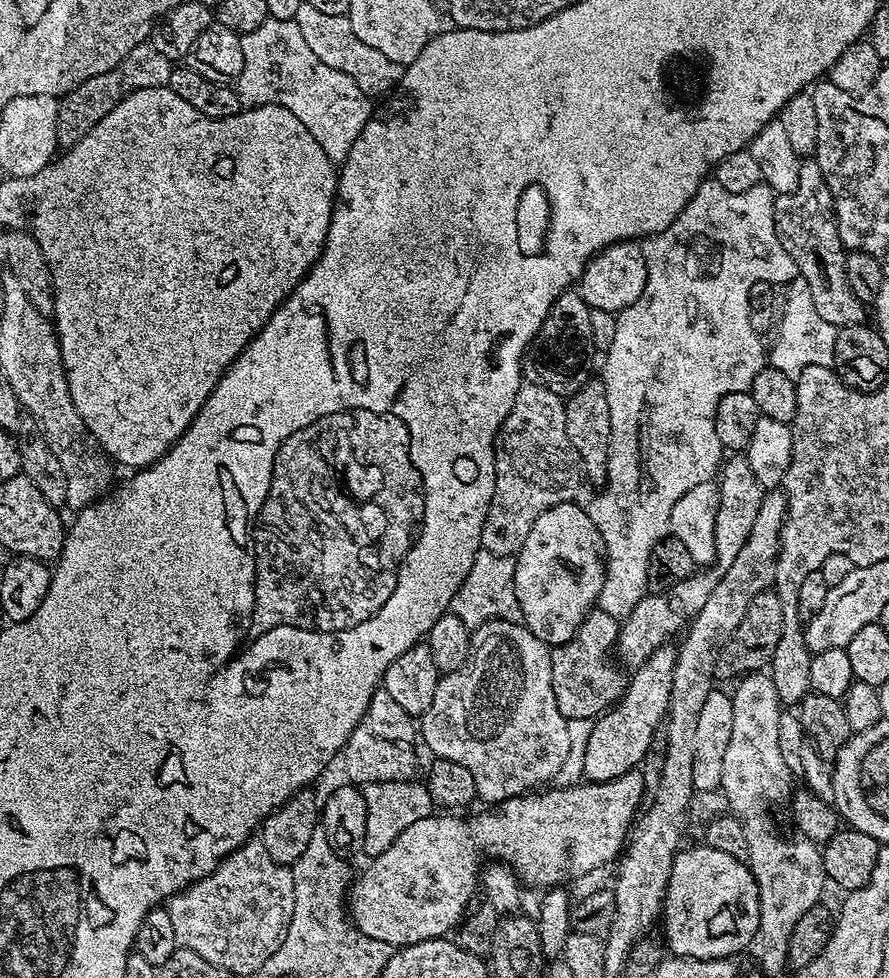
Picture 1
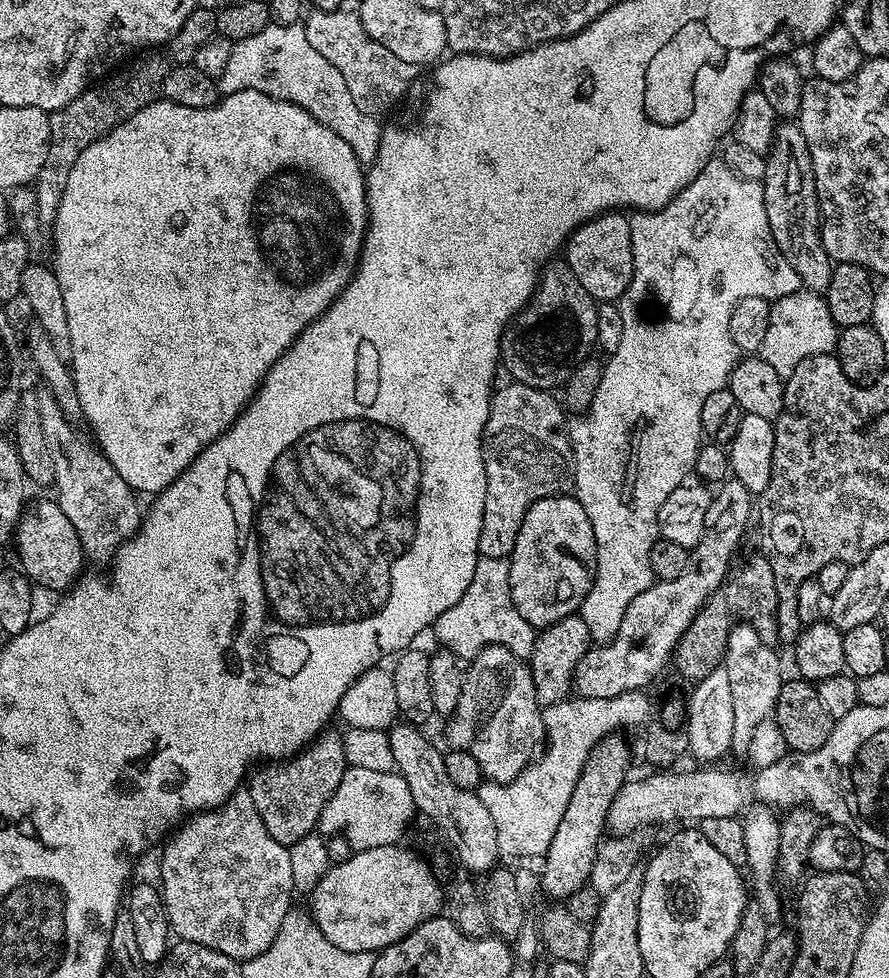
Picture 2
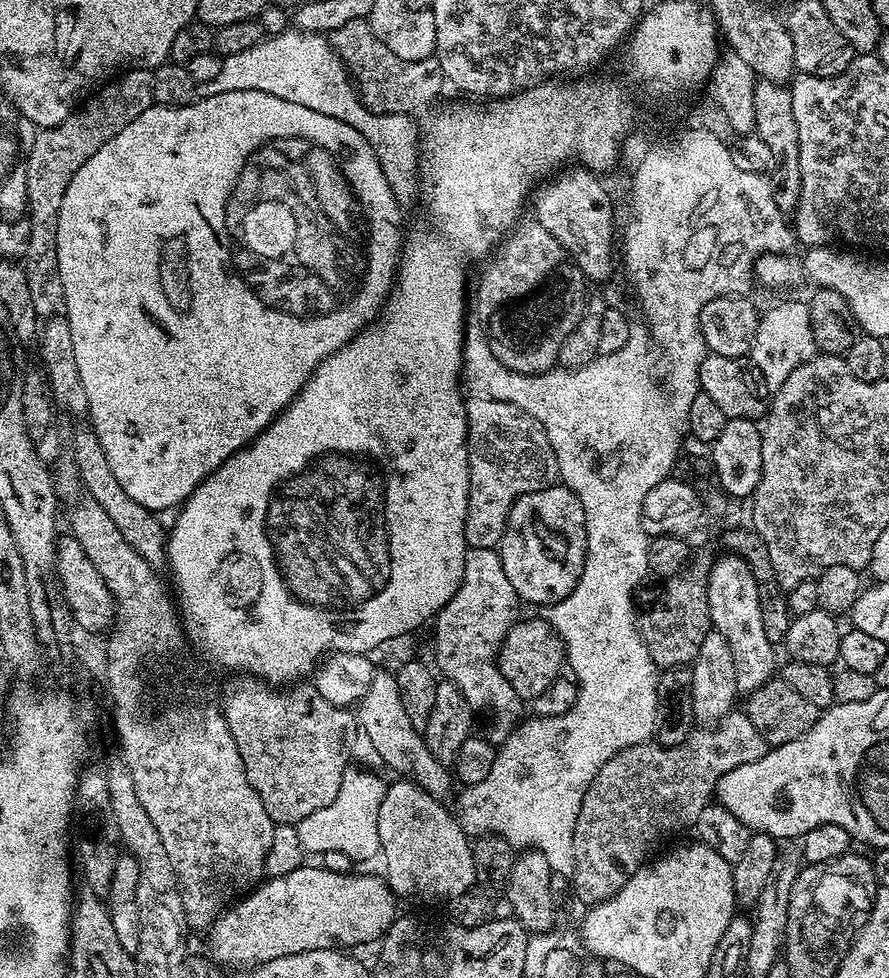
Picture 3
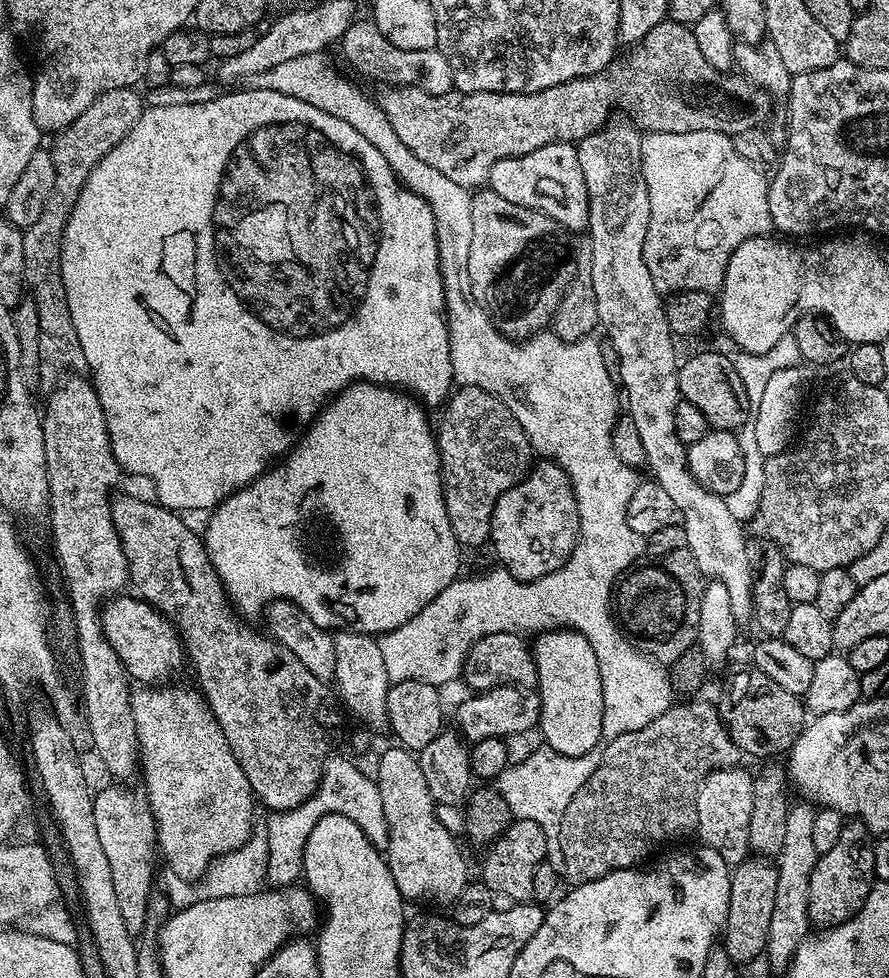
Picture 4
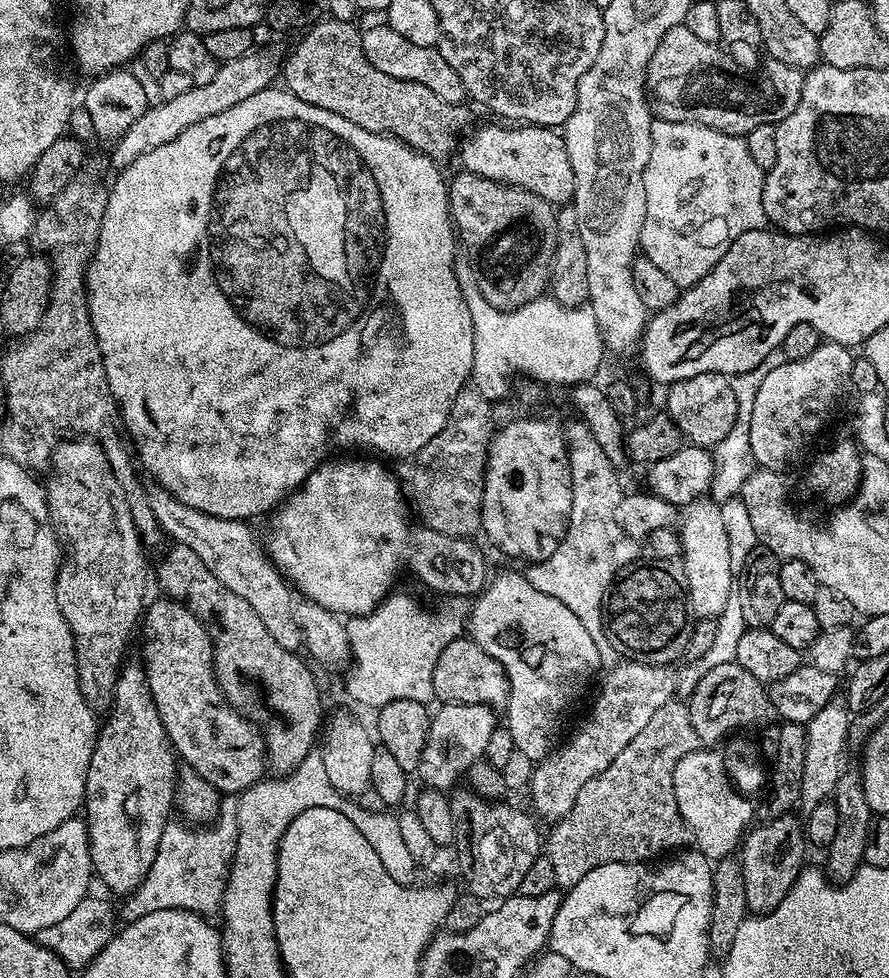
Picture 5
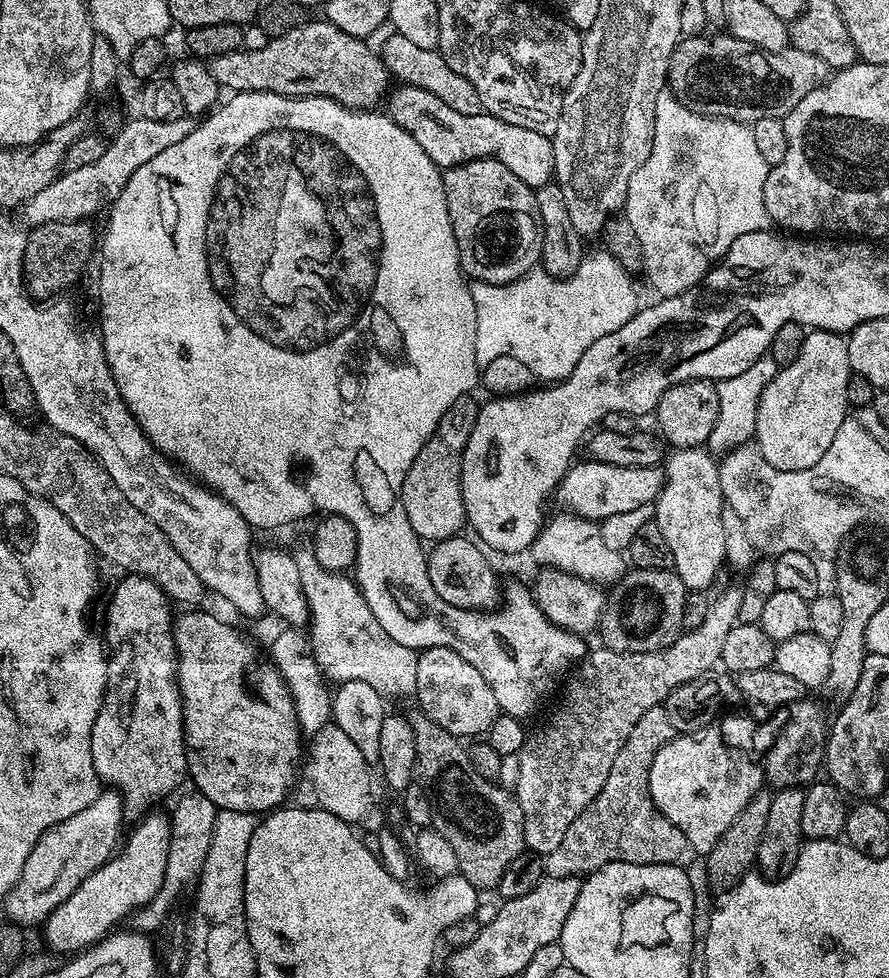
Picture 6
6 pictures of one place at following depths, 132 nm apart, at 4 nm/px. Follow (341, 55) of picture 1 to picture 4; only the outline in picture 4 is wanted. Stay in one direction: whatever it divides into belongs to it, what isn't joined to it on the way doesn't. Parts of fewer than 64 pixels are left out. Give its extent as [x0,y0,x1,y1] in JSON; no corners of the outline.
[342,18,453,94]

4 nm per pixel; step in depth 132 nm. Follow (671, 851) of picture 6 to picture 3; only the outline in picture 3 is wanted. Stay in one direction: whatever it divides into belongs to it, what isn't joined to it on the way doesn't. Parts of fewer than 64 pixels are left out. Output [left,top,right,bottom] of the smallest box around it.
[573,710,769,906]

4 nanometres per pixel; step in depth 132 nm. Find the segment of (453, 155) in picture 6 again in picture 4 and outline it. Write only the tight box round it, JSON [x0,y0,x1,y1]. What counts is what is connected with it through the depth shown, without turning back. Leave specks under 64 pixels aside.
[487,143,590,233]

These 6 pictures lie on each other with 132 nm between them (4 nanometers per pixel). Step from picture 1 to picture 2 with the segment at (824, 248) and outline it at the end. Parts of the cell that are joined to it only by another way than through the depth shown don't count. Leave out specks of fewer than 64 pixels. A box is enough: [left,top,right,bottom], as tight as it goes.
[762,123,834,293]

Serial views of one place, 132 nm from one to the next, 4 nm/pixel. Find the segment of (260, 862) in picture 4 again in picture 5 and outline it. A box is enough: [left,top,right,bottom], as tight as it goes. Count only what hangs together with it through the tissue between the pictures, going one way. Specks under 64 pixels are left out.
[118,799,238,921]

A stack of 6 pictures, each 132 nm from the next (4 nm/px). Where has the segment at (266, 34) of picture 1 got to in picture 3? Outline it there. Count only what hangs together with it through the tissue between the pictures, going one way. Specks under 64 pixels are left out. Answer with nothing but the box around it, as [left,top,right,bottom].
[194,30,421,206]

